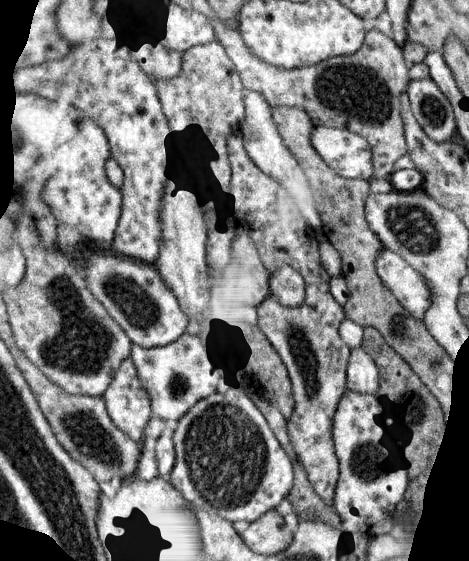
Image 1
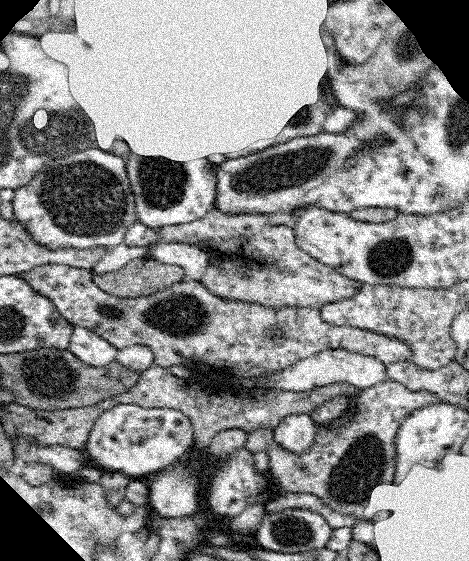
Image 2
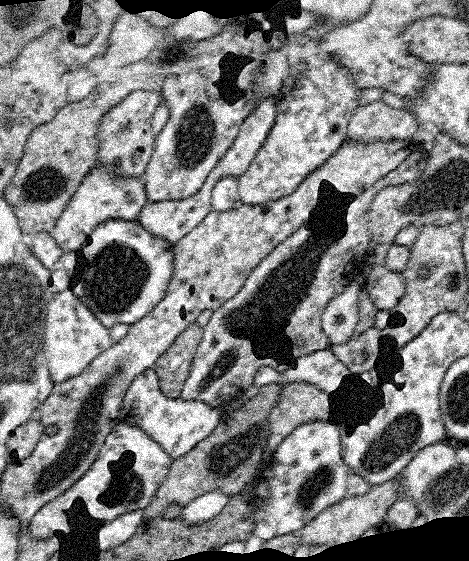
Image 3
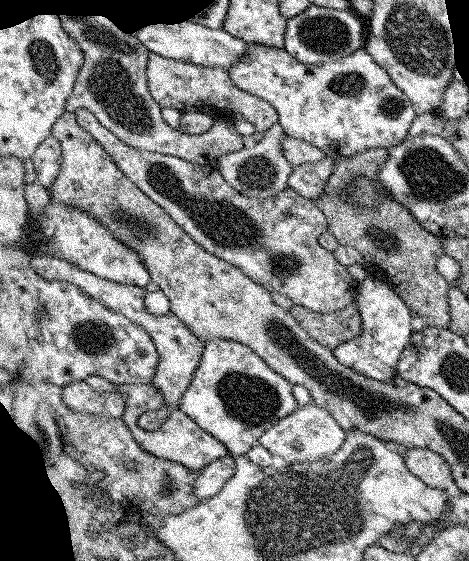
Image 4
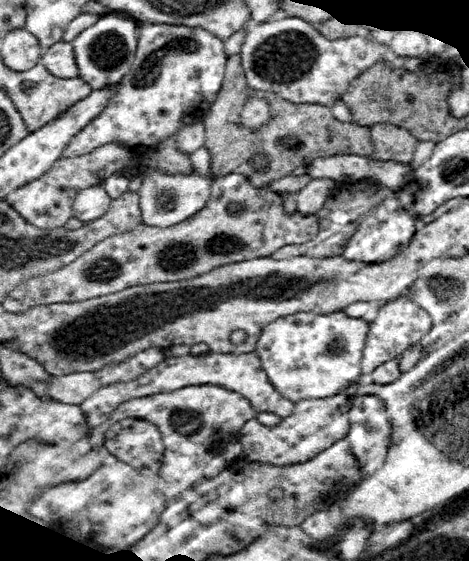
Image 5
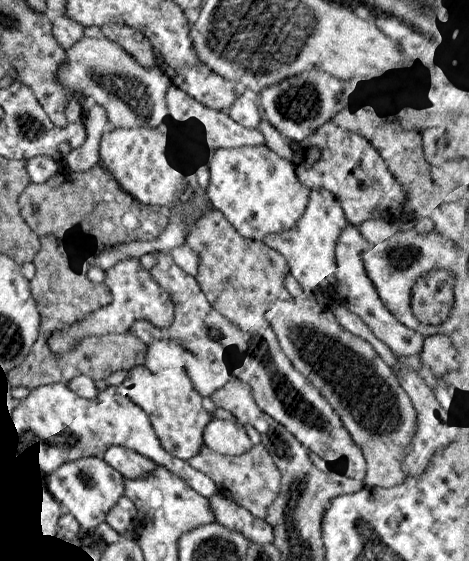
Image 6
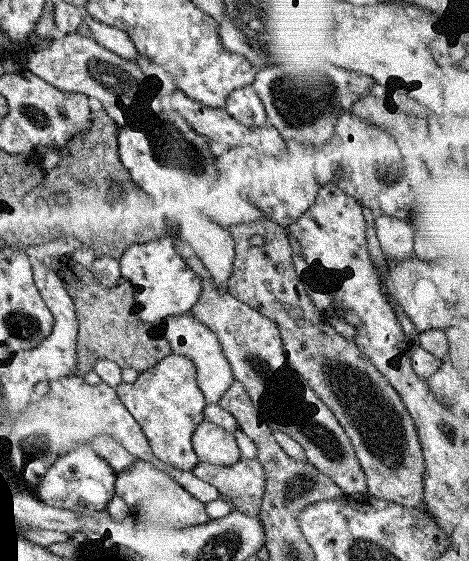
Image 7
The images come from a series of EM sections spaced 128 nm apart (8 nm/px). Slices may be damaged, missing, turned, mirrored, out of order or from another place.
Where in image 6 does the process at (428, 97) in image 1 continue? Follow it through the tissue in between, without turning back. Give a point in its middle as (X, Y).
(88, 487)

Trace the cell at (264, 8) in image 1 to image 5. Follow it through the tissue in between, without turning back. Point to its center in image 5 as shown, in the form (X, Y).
(28, 159)

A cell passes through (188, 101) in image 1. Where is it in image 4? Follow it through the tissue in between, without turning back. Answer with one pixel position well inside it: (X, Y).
(48, 157)

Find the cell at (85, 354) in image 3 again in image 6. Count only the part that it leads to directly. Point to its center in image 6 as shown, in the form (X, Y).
(216, 130)

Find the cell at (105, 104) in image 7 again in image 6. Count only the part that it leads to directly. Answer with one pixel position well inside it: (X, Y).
(134, 97)

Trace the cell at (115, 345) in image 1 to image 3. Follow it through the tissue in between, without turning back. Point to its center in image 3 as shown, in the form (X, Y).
(125, 139)

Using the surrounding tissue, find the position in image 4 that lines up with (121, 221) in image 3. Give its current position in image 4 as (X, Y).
(192, 402)

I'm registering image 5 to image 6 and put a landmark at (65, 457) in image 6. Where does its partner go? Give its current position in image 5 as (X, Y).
(142, 40)

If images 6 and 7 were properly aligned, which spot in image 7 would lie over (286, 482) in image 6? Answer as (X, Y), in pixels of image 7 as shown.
(282, 489)

